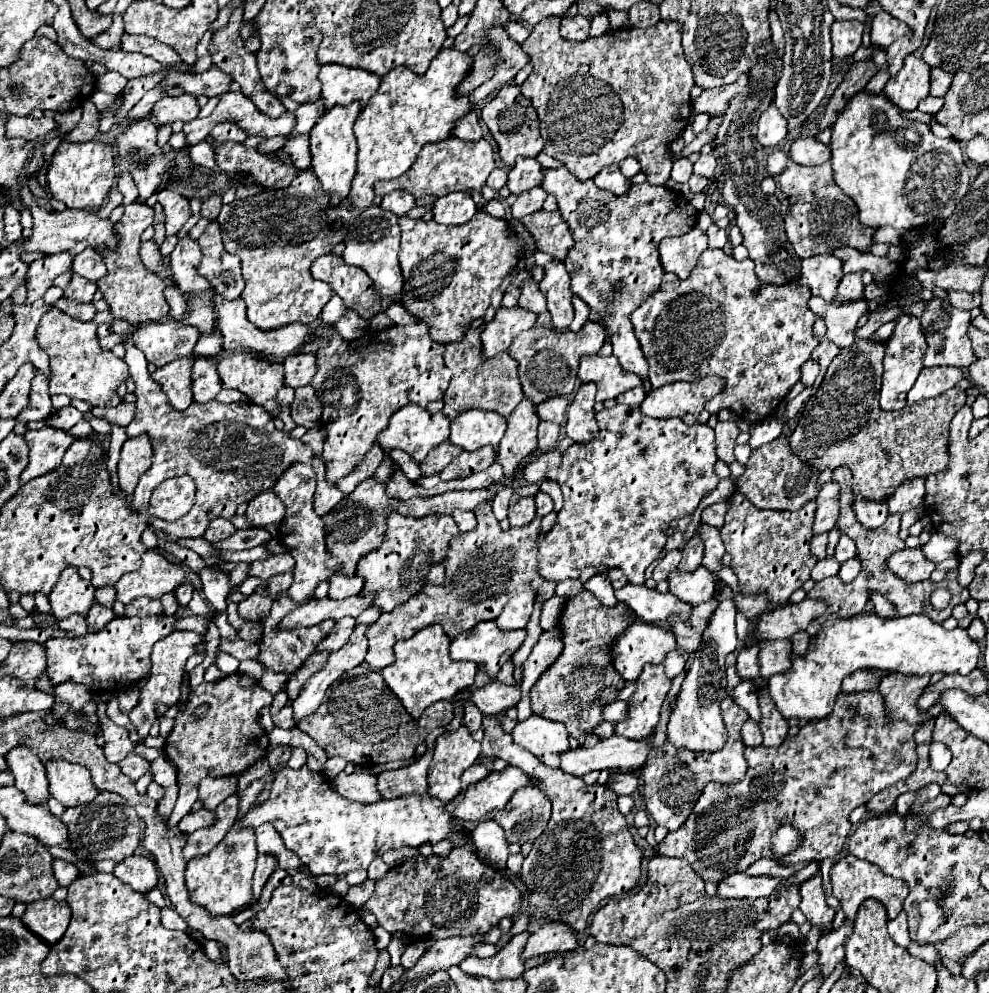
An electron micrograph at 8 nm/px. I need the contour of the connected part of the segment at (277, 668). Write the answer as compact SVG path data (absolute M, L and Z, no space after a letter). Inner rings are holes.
M280 593L280 595L274 599L268 617L262 621L264 633L262 633L262 639L260 639L260 643L258 643L258 647L260 647L258 661L260 661L266 669L270 669L270 671L274 671L274 673L294 673L294 671L302 665L302 661L306 661L306 657L314 651L314 647L326 637L326 633L332 629L332 623L334 623L334 621L326 621L326 623L320 623L320 625L312 625L312 627L290 629L290 631L280 629L280 621L286 617L286 613L290 613L292 609L296 609L312 599L314 599L314 597L309 597L301 603L296 603L296 601L292 601L292 599L288 597L288 593Z

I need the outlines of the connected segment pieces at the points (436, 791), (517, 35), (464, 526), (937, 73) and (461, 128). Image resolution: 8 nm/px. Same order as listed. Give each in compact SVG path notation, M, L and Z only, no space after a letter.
M462 725L458 731L446 731L436 739L436 751L428 769L428 793L442 803L452 801L460 791L462 773L480 757L480 743L472 739Z
M510 21L510 23L506 25L506 31L508 31L508 35L510 35L516 43L522 43L522 41L530 35L530 31L528 31L522 23L518 23L518 21Z
M454 511L452 517L454 517L460 531L470 531L476 525L476 517L472 511Z
M932 69L932 79L930 79L930 95L932 97L944 97L948 87L952 83L952 75L946 73L944 69Z
M468 111L462 119L458 119L454 123L454 127L450 129L450 135L458 137L462 141L476 141L476 139L480 139L482 137L482 127L480 127L476 111Z

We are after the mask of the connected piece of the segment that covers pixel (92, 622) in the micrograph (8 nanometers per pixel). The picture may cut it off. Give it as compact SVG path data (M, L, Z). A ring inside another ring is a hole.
M94 603L92 609L88 611L86 615L86 621L88 621L88 629L90 631L98 631L98 629L104 629L112 619L114 619L114 611L110 607L104 607L100 603Z

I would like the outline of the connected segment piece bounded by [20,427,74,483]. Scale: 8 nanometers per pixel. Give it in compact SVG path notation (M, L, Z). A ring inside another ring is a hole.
M50 427L28 431L24 439L30 445L30 463L20 477L22 483L28 483L38 475L46 475L52 469L56 469L62 461L64 451L74 441L70 433L64 433L60 429L50 429Z

